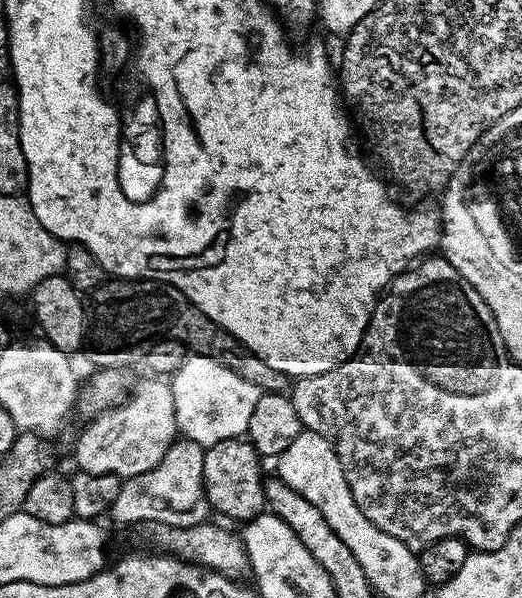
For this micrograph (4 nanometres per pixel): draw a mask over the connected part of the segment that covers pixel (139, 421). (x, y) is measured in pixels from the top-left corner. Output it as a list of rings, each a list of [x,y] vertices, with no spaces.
[[[145,378],[133,384],[121,405],[108,409],[85,424],[86,428],[74,443],[77,470],[108,473],[128,480],[160,465],[164,453],[168,453],[180,435],[176,425],[176,401],[172,401],[172,389],[165,378]]]

